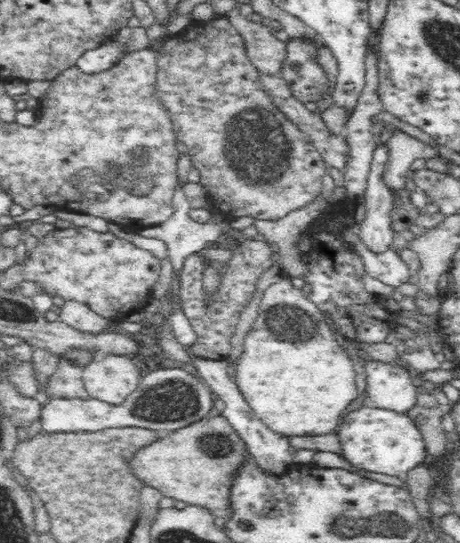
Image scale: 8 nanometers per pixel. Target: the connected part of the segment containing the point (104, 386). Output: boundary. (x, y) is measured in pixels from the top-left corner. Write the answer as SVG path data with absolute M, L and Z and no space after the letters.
M99 357L84 369L85 387L91 397L114 406L123 404L141 380L141 371L127 357Z

